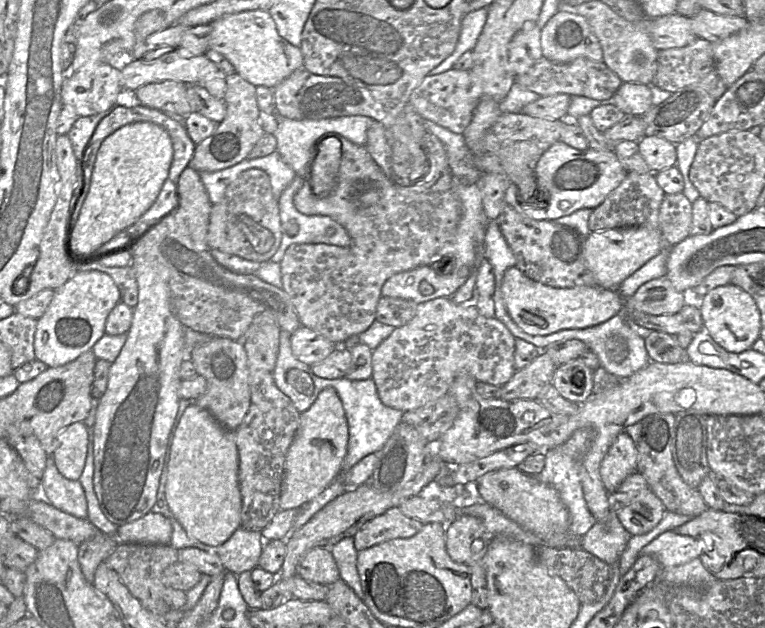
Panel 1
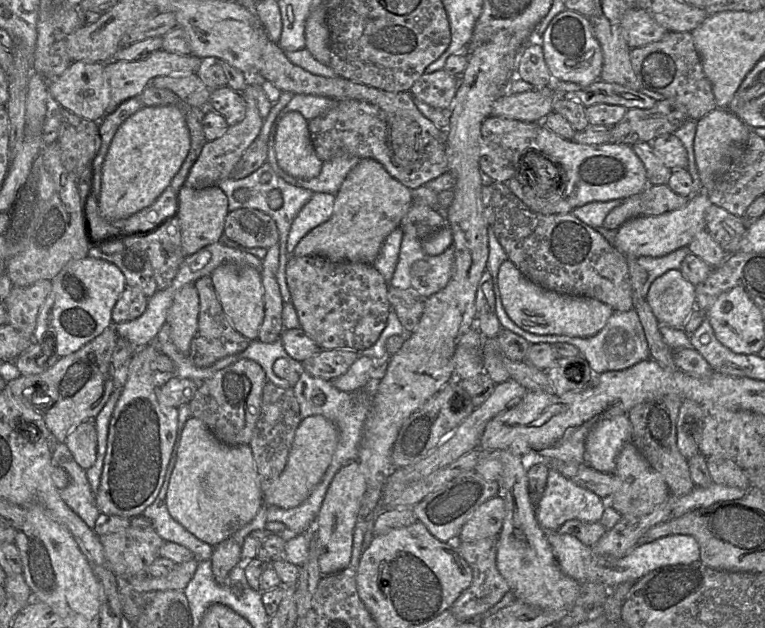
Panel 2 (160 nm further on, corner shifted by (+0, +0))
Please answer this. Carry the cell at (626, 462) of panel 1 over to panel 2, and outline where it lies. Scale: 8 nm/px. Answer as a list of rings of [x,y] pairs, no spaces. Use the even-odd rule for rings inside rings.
[[[627,412],[599,420],[585,440],[584,461],[593,469],[614,473],[622,447],[632,441],[632,426]]]

